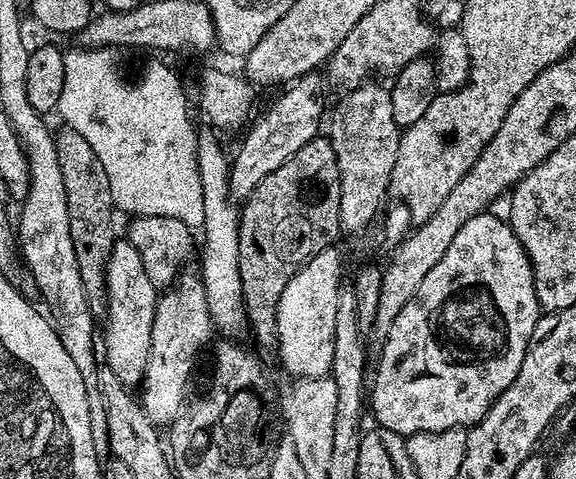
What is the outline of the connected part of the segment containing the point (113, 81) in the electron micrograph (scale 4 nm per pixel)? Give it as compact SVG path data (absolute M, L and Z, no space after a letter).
M76 48L74 52L70 50L64 52L64 65L66 66L66 82L62 86L62 98L58 116L61 116L67 127L73 128L86 142L90 142L90 150L102 162L102 170L106 170L106 178L110 181L110 198L113 205L119 211L126 212L132 216L165 216L166 218L178 218L186 222L186 226L193 230L199 229L204 222L204 203L202 202L202 182L198 178L196 169L196 133L197 129L192 128L192 120L188 117L188 96L180 89L180 80L164 64L152 64L144 73L140 80L133 84L128 84L126 77L120 73L120 68L116 65L117 53L110 48Z

